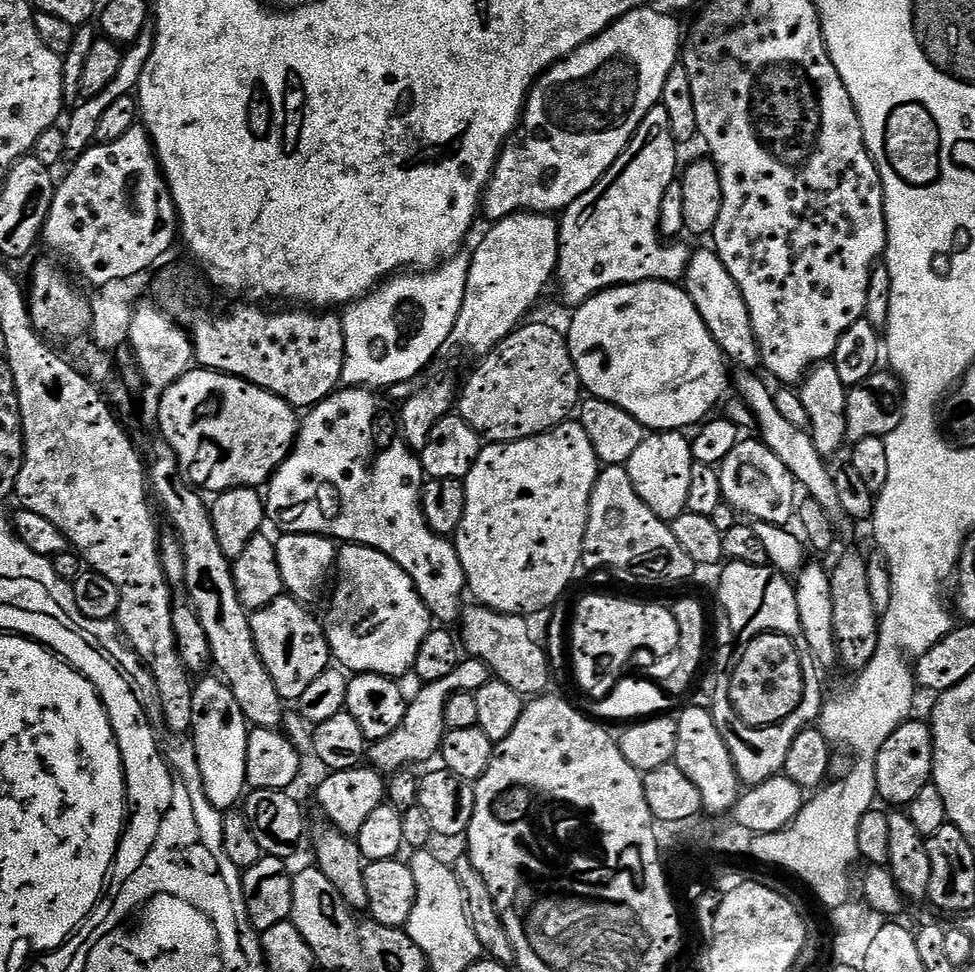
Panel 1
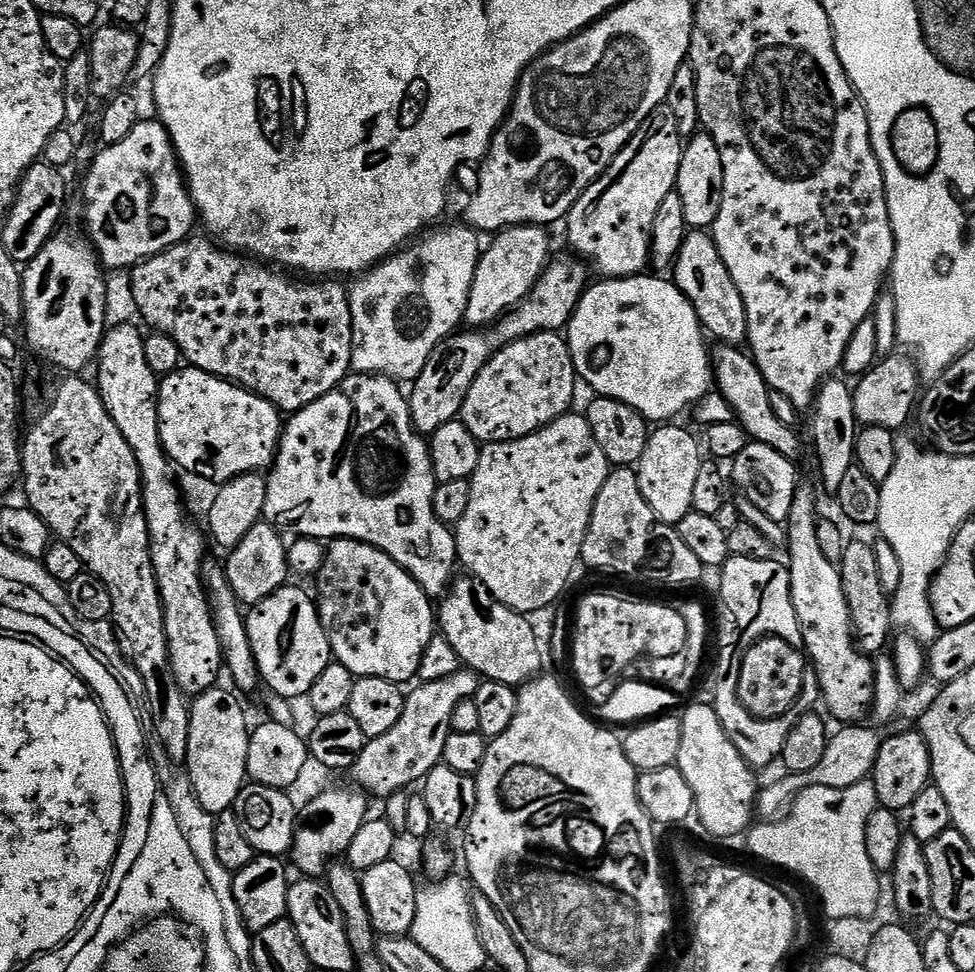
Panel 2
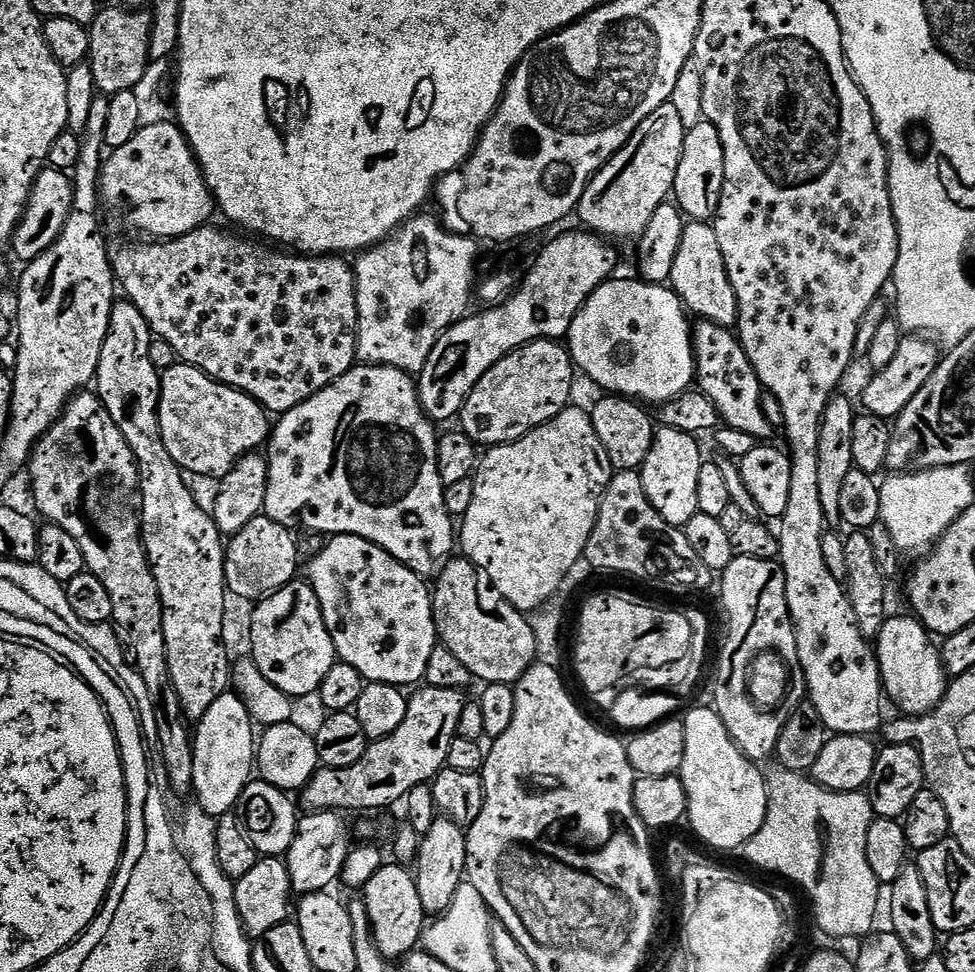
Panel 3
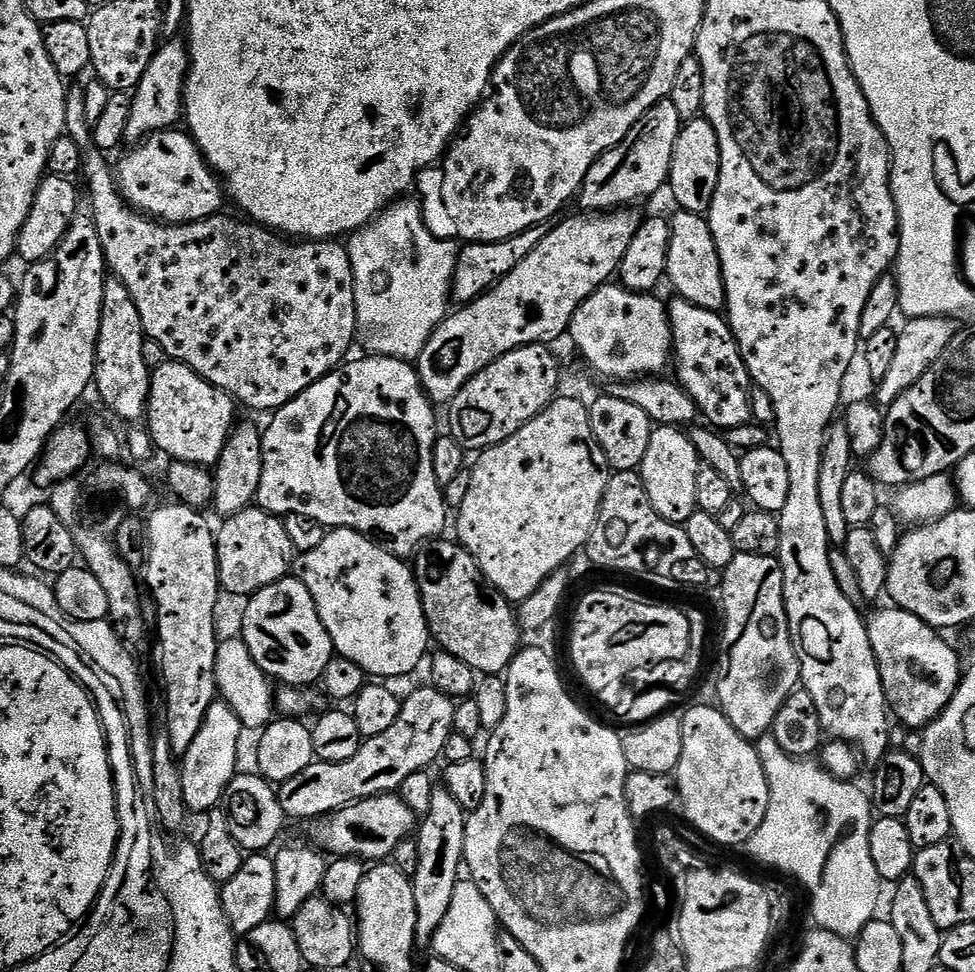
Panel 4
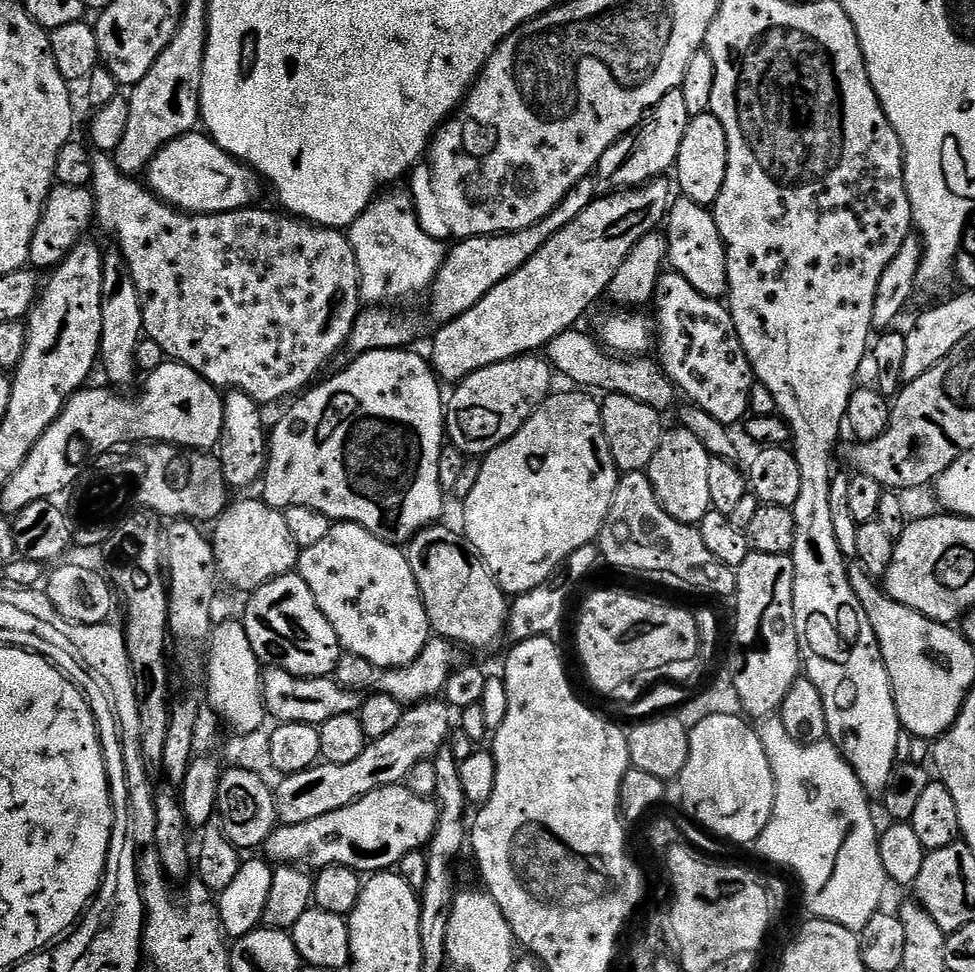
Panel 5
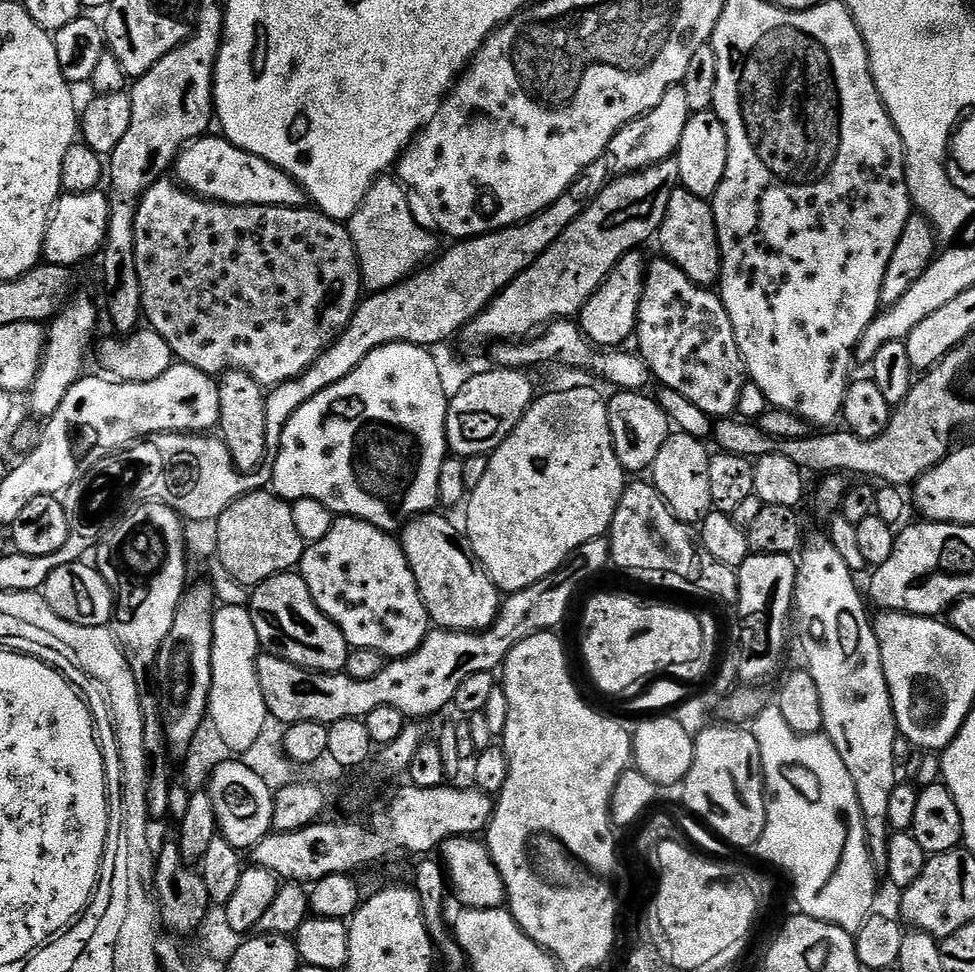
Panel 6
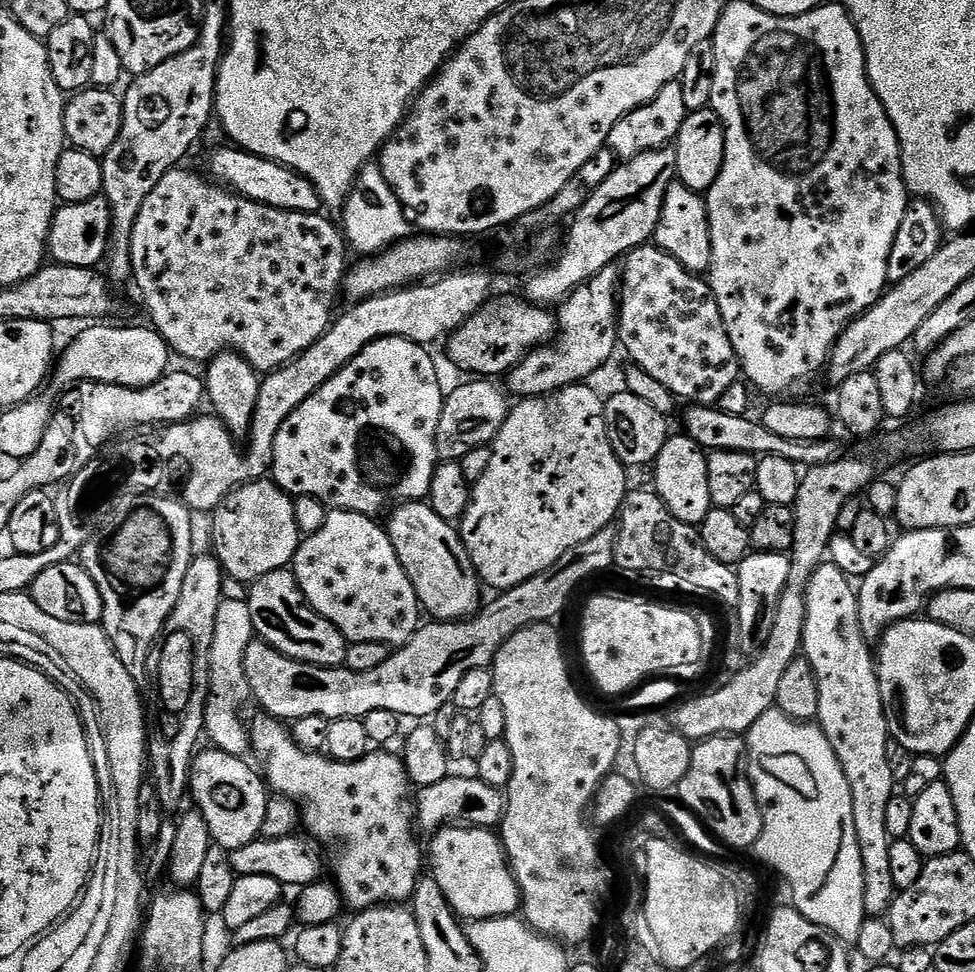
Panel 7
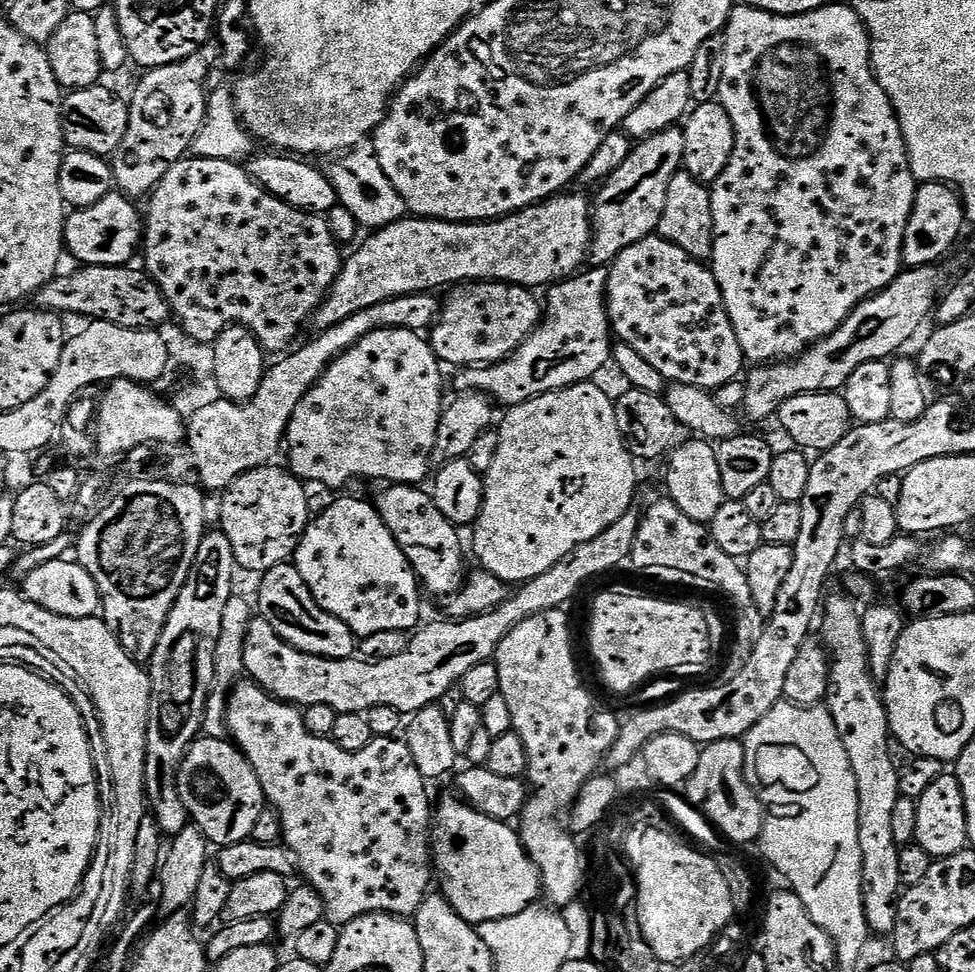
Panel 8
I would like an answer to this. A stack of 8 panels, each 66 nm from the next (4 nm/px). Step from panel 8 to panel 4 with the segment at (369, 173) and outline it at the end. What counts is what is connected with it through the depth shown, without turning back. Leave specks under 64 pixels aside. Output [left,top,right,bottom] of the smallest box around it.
[346,198,461,362]

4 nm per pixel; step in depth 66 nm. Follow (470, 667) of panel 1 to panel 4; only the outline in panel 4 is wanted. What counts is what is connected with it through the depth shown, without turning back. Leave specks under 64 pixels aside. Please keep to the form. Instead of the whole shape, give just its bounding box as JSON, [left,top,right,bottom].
[278,686,456,821]

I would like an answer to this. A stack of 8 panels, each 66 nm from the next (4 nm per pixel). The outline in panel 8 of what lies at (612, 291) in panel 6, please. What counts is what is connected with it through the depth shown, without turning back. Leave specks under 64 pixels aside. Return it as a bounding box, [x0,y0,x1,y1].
[457,267,614,405]

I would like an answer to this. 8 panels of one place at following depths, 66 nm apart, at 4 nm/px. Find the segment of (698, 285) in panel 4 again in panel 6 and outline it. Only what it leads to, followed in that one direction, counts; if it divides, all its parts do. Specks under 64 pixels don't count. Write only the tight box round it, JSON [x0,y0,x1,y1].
[658,186,720,286]

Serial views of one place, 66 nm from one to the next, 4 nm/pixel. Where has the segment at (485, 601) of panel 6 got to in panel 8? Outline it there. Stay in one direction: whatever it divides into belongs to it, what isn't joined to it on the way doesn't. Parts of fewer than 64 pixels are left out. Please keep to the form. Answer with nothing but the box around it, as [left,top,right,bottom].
[374,484,466,598]

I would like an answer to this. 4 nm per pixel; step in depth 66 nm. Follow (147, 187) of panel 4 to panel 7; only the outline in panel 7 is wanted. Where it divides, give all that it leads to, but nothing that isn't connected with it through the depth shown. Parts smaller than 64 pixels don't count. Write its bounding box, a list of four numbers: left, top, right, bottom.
[212,146,322,212]

